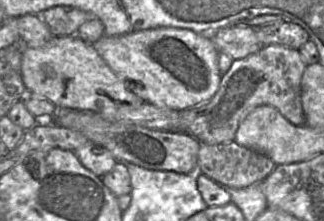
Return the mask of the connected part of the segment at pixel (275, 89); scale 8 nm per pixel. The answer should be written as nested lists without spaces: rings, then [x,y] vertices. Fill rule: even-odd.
[[[281,45],[263,46],[252,55],[233,60],[230,69],[222,75],[218,91],[209,101],[180,112],[180,131],[193,136],[201,144],[229,143],[235,141],[244,119],[262,105],[275,107],[296,126],[305,126],[301,90],[305,68],[298,50]]]

